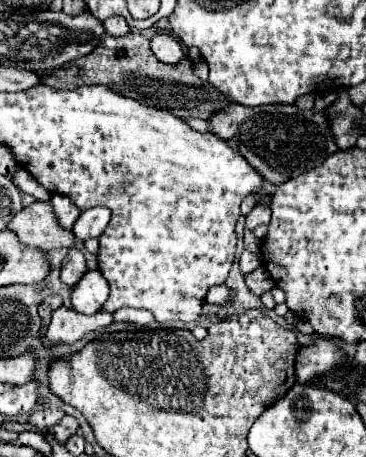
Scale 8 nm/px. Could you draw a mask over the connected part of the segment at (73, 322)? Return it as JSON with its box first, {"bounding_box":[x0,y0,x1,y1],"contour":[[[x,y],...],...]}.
{"bounding_box":[44,306,112,348],"contour":[[[61,306],[52,313],[50,326],[44,338],[44,348],[50,348],[54,344],[74,344],[82,340],[82,336],[108,324],[112,324],[112,314],[98,312],[92,316],[84,316],[76,310]]]}

